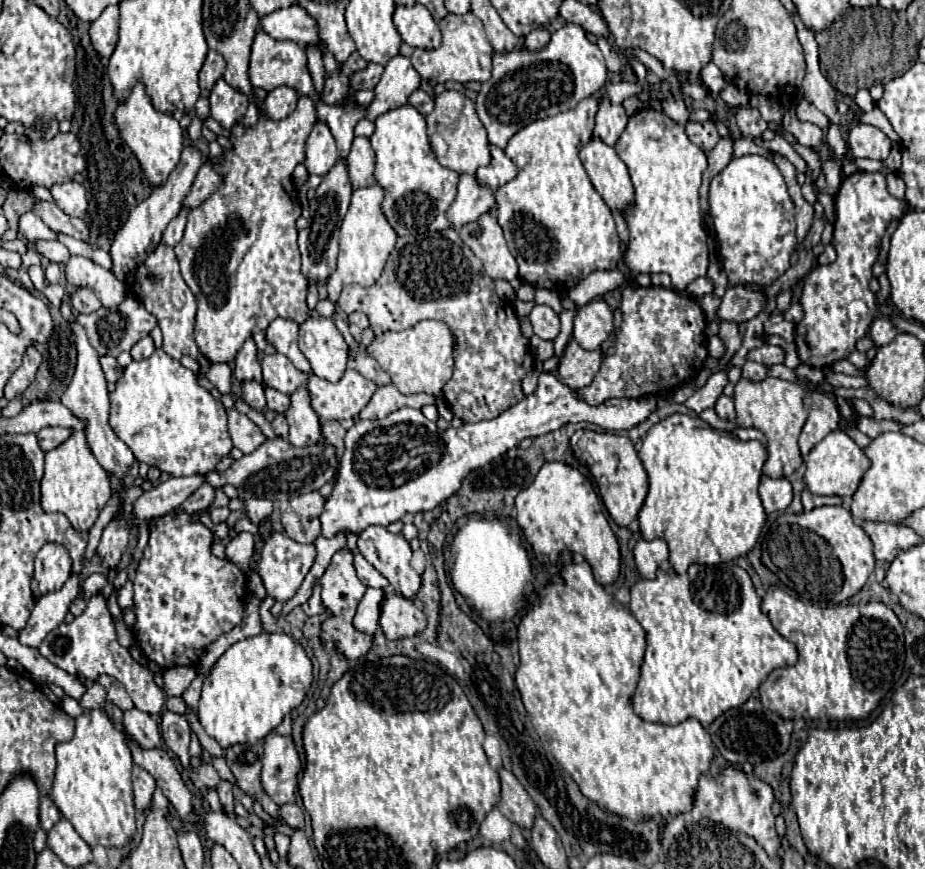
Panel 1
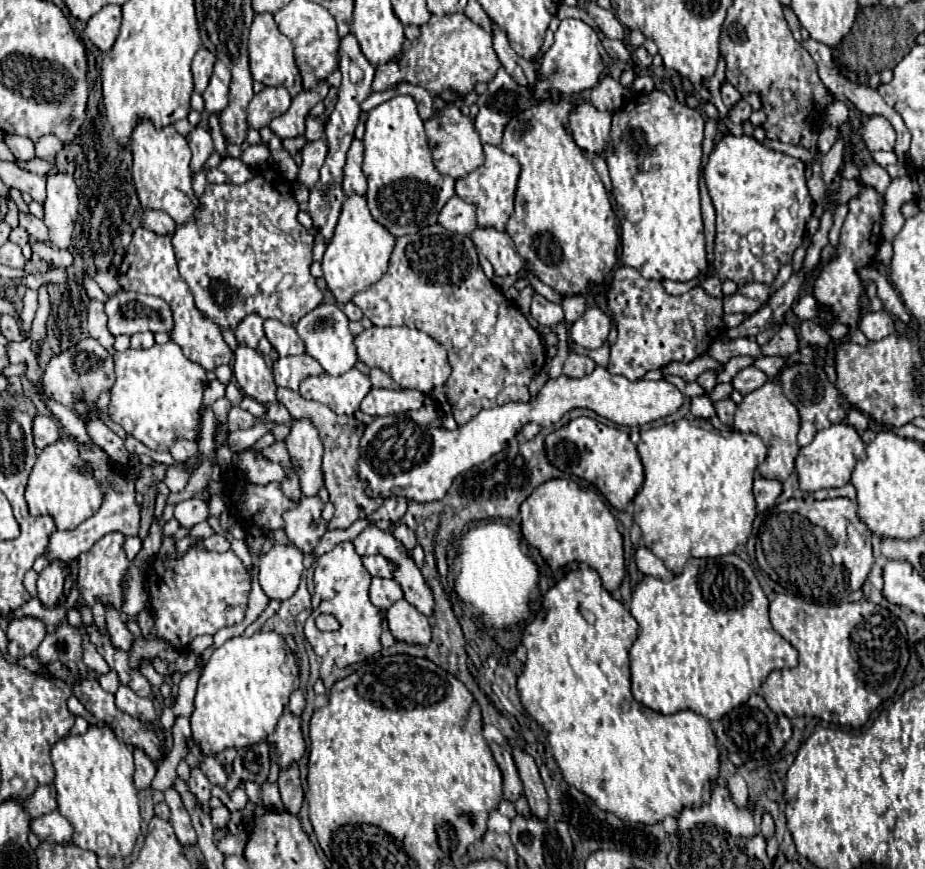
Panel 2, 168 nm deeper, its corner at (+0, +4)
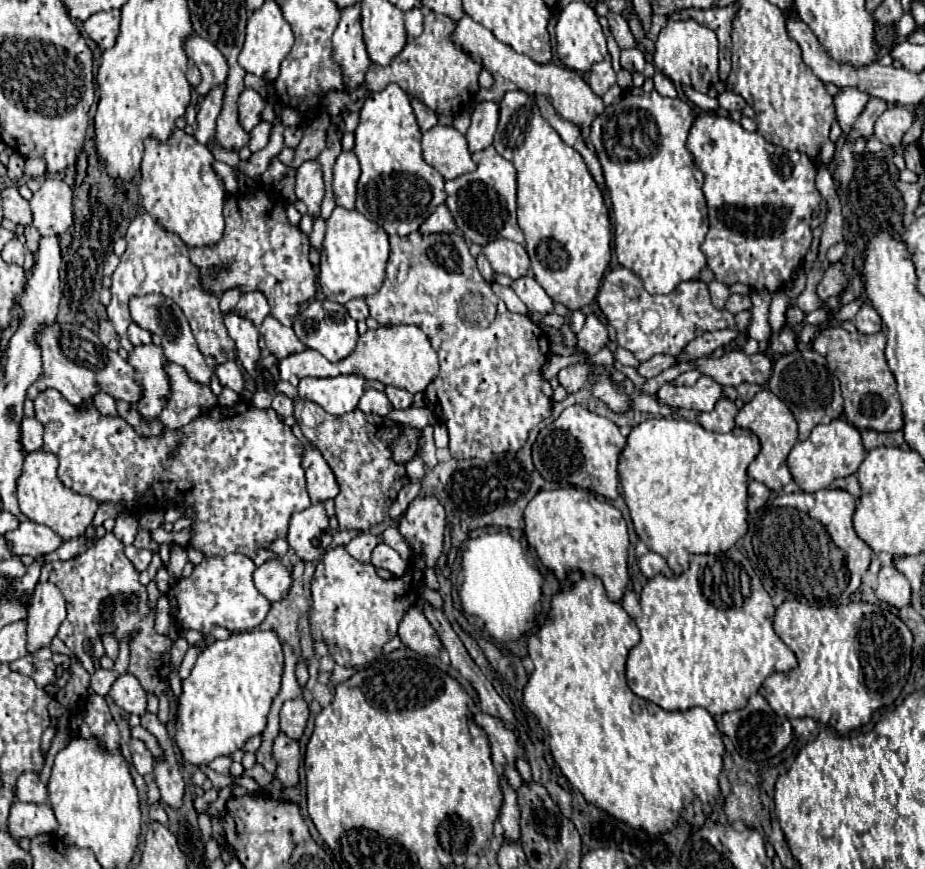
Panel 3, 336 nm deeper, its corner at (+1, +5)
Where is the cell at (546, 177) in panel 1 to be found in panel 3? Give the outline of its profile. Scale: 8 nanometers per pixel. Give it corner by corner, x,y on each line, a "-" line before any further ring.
506,92
500,100
500,122
494,136
494,148
500,156
510,160
518,172
518,226
526,236
526,250
536,282
554,302
564,304
570,310
584,308
596,298
602,276
610,264
610,216
600,186
580,152
556,134
526,92

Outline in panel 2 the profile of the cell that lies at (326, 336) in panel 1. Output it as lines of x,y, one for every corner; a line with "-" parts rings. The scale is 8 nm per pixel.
321,303
313,311
309,311
305,317
301,317
301,321
297,323
295,329
297,329
299,337
305,343
305,351
321,363
325,373
329,373
329,375
343,375
345,371
355,367
357,355
355,355
353,335
349,331
349,319
337,305

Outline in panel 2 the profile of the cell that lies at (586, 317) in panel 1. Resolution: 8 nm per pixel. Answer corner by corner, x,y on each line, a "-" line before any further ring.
589,307
571,327
571,339
585,349
599,349
609,335
611,319
599,307

